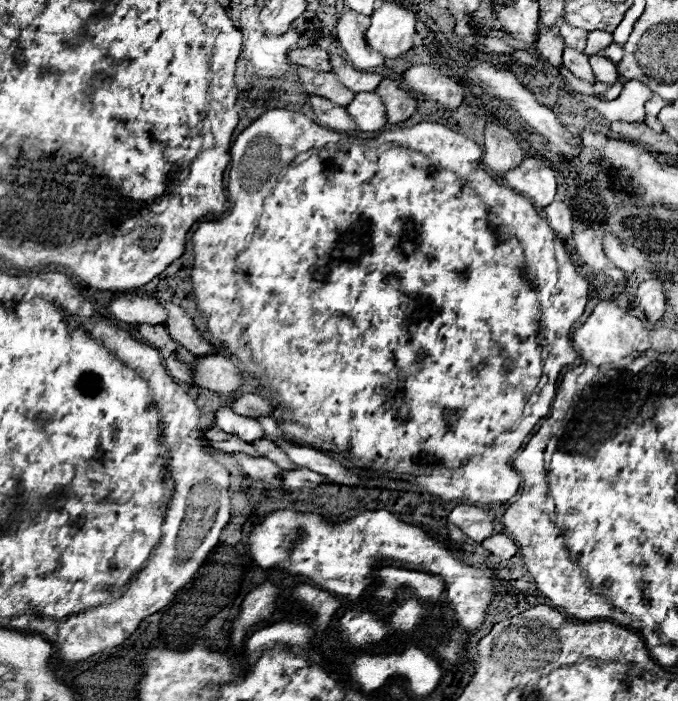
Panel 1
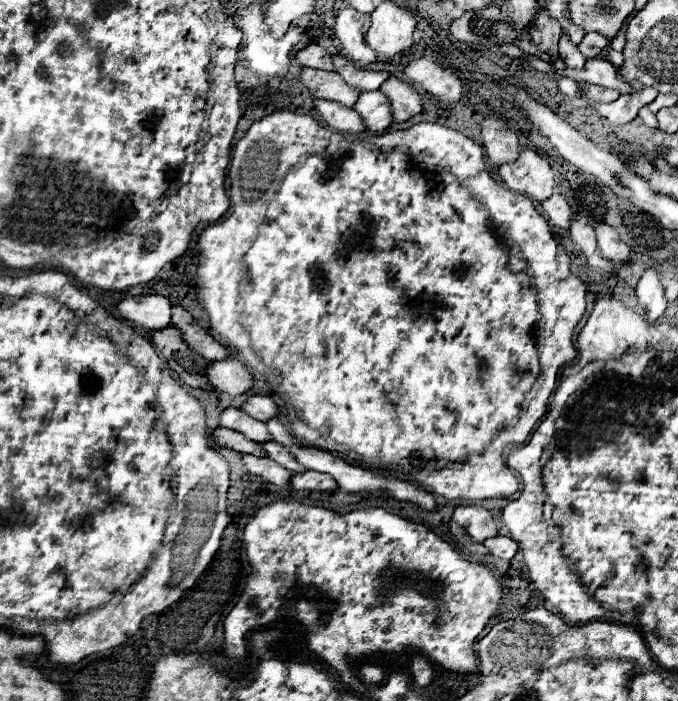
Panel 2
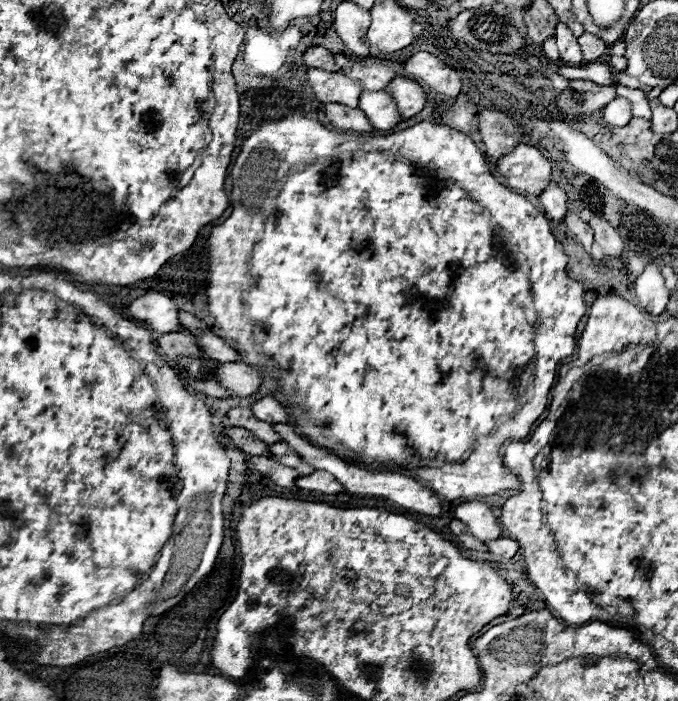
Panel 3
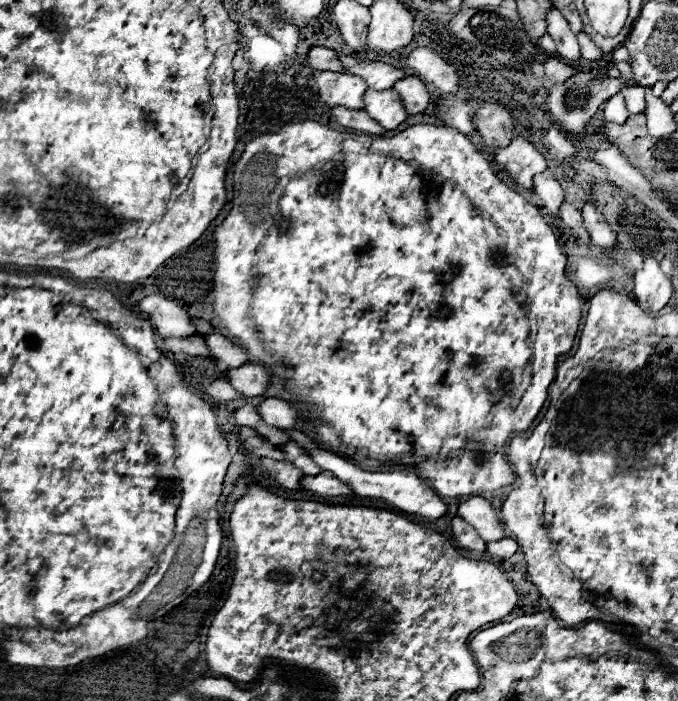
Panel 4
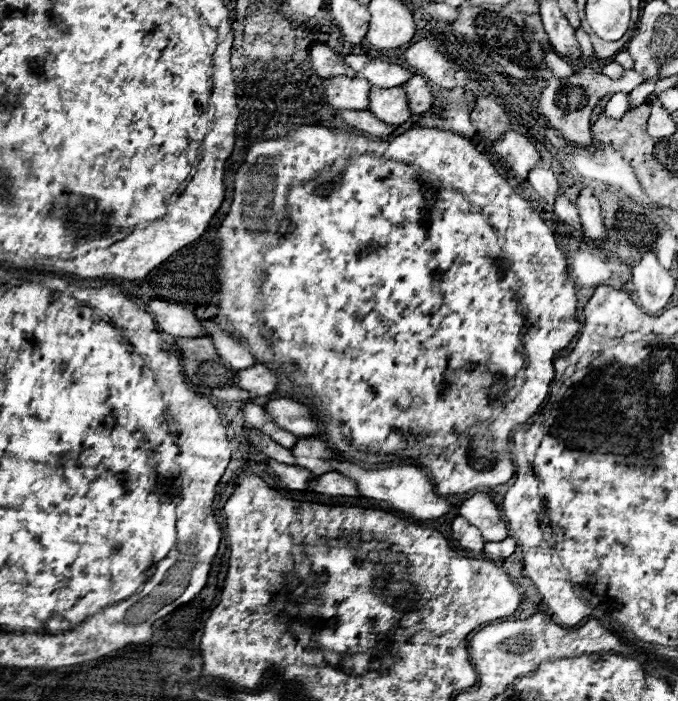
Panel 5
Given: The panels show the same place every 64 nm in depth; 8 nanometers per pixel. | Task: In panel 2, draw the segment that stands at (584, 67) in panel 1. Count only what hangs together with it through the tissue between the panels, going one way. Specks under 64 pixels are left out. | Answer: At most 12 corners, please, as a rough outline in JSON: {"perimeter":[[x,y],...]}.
{"perimeter":[[566,34],[560,38],[560,58],[568,68],[582,70],[586,56],[580,54]]}

